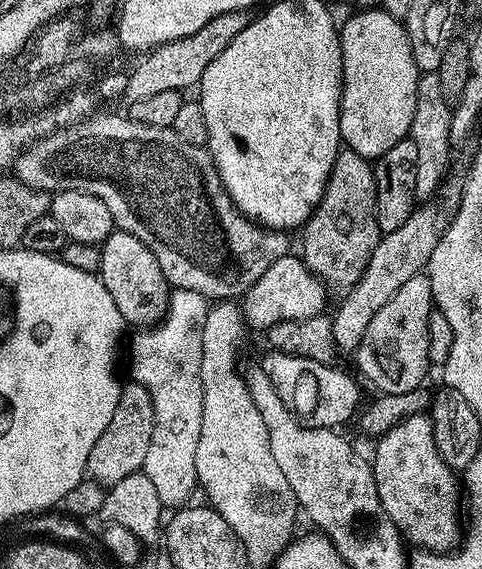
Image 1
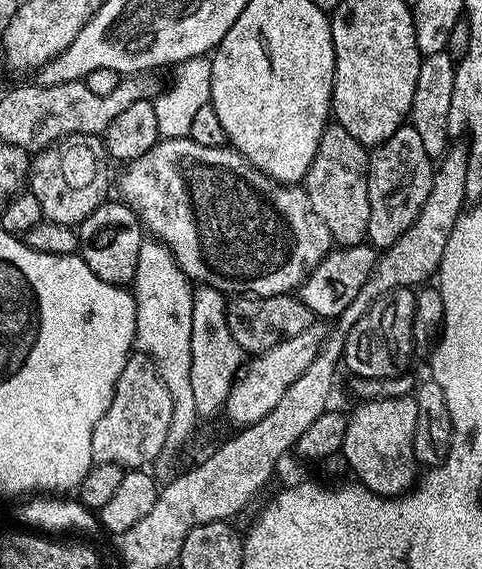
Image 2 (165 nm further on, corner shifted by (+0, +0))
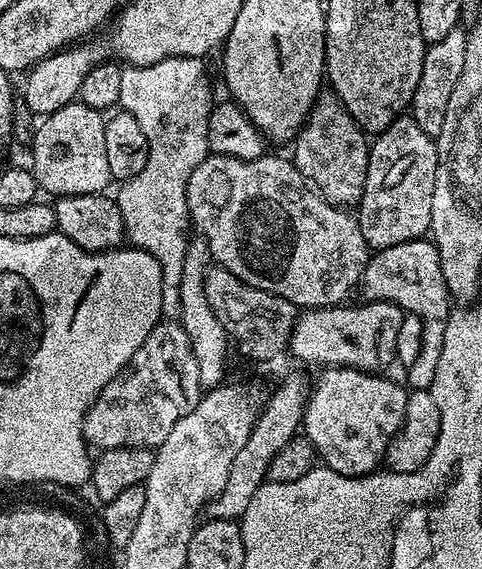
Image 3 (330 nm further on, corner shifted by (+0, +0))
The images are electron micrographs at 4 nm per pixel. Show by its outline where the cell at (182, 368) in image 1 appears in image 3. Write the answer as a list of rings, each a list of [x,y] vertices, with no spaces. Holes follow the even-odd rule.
[[[175,56],[146,67],[127,65],[123,67],[121,79],[122,94],[119,107],[138,118],[138,126],[142,126],[146,134],[148,157],[141,172],[117,187],[120,189],[114,192],[114,199],[118,210],[122,210],[122,222],[131,247],[151,254],[162,270],[162,313],[168,318],[176,318],[180,314],[179,286],[190,239],[190,217],[186,198],[190,174],[194,174],[197,166],[210,155],[208,119],[212,113],[214,97],[203,64],[204,62],[197,57]]]

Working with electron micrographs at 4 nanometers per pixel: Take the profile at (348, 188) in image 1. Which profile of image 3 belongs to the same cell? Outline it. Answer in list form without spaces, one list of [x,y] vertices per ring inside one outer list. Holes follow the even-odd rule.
[[[324,90],[317,96],[295,138],[294,147],[290,153],[292,163],[324,199],[337,206],[359,205],[366,186],[370,140],[358,122],[350,118],[350,110],[342,106],[336,92]]]

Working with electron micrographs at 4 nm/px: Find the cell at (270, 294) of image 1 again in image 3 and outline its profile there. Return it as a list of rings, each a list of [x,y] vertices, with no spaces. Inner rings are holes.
[[[421,238],[402,242],[398,246],[373,251],[369,255],[368,265],[362,277],[362,292],[365,292],[365,297],[379,298],[391,304],[400,305],[409,316],[420,317],[420,320],[424,323],[424,341],[418,358],[413,364],[407,365],[408,380],[406,379],[406,384],[409,389],[418,392],[429,391],[434,382],[434,374],[438,374],[438,358],[442,354],[442,342],[446,342],[446,321],[450,315],[448,287],[446,286],[446,278],[442,278],[440,255],[435,244],[432,243],[431,239]]]

